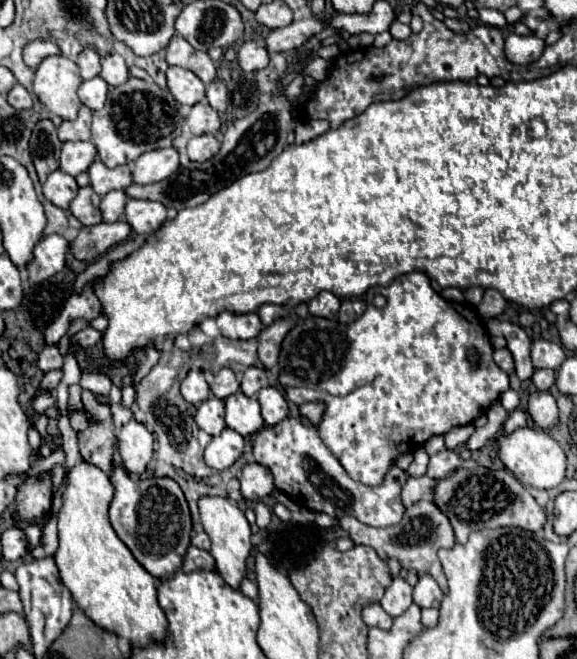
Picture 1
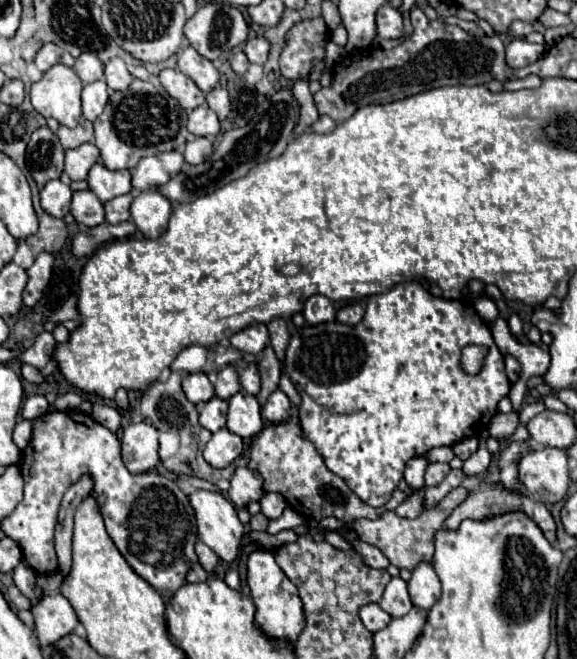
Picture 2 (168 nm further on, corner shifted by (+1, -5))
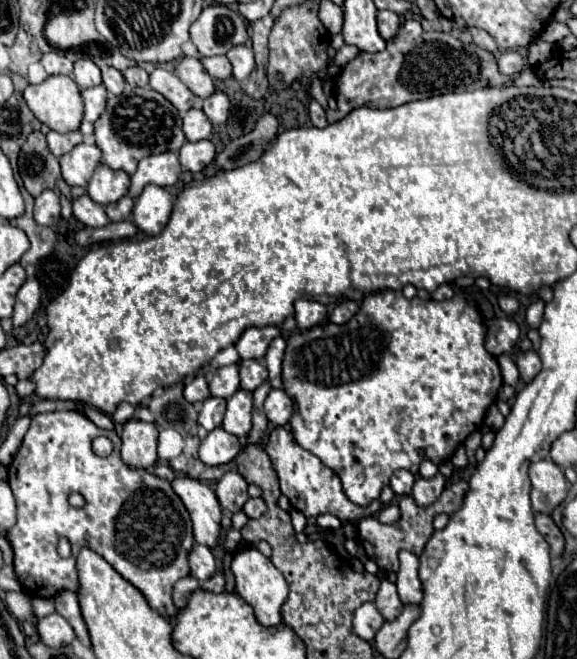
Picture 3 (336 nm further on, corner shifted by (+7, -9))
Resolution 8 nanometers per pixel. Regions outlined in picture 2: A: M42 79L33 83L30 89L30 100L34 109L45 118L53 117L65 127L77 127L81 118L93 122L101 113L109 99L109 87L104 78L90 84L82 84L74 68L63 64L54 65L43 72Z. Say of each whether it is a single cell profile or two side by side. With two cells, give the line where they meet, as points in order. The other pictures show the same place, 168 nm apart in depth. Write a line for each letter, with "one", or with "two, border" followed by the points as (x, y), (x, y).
A: two, border (83, 84), (80, 94), (83, 117)

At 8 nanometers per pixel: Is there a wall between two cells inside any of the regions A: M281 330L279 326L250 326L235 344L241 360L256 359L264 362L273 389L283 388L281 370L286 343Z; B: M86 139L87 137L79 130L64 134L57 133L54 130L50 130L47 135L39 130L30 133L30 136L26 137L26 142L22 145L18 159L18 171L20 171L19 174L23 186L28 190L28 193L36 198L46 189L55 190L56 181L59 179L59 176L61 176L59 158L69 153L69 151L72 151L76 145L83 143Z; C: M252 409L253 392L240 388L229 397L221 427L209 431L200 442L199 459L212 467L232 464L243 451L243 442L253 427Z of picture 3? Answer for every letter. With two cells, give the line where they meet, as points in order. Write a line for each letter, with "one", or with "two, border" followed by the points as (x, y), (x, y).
A: two, border (280, 336), (276, 336), (268, 344), (262, 360)
B: two, border (46, 135), (45, 139), (48, 148), (58, 158)
C: two, border (221, 428), (234, 434), (242, 442)

